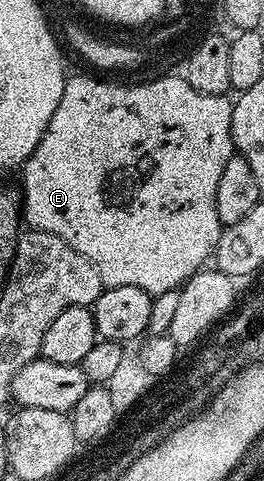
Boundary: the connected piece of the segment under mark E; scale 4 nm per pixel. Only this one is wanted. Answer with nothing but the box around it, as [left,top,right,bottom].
[22,76,234,295]

